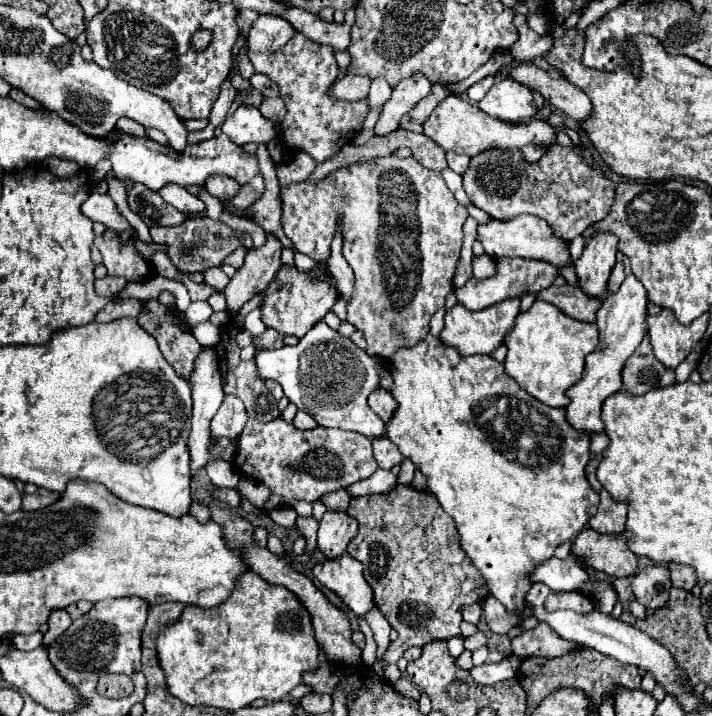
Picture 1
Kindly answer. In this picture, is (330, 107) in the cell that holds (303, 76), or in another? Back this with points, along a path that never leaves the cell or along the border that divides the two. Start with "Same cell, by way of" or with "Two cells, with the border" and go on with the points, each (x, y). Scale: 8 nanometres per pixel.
Same cell, by way of (308, 97)

